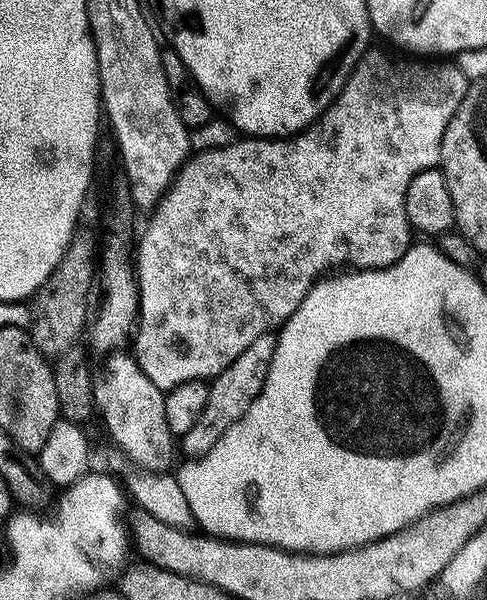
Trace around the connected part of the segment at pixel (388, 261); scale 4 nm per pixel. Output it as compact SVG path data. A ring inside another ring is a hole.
M366 51L362 55L361 61L354 66L353 73L345 79L339 95L305 131L288 138L238 138L222 148L193 152L178 170L173 185L162 194L157 207L148 213L145 233L142 234L141 241L138 239L135 244L138 310L131 352L143 374L147 374L147 378L151 378L155 386L168 390L179 386L179 382L213 380L221 371L227 370L255 338L280 329L291 318L291 314L299 310L314 282L334 270L390 268L411 247L411 229L405 209L407 186L411 186L411 178L415 174L440 165L443 134L459 102L463 102L467 77L453 62L426 62L421 58L400 60L397 56L373 51Z

